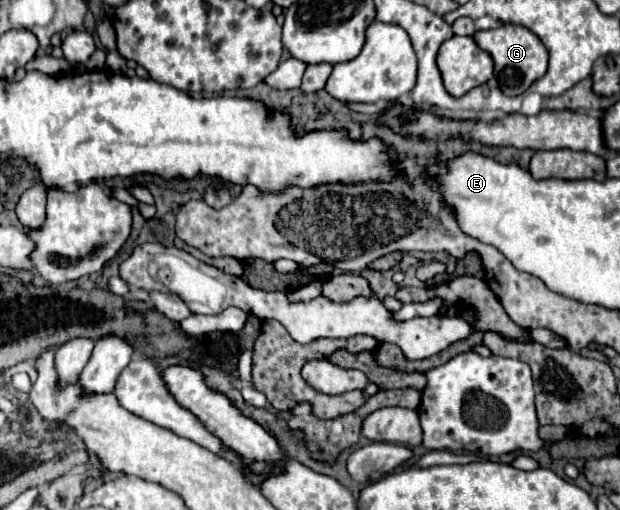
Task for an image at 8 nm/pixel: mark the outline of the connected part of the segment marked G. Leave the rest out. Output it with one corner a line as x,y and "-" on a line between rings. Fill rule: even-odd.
505,24
491,30
475,32
475,42
491,54
495,62
495,78
499,80
499,88
507,96
519,96
529,90
529,86
539,80
547,72
547,50
541,40
527,28
517,24

